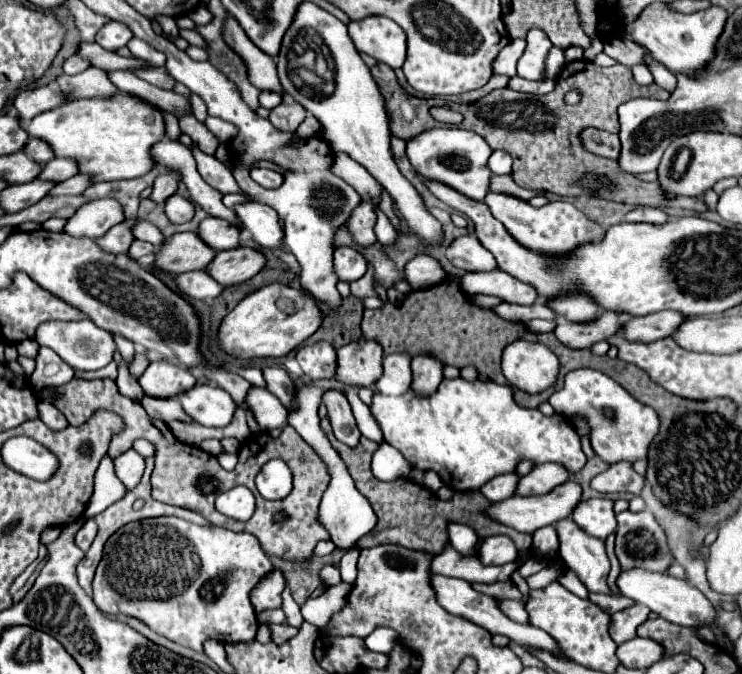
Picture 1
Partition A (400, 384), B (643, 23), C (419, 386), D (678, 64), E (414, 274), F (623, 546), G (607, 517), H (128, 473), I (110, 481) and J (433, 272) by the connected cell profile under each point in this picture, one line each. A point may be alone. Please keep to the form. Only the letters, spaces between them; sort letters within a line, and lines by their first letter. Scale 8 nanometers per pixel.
A
B D
C
E J
F
G
H
I

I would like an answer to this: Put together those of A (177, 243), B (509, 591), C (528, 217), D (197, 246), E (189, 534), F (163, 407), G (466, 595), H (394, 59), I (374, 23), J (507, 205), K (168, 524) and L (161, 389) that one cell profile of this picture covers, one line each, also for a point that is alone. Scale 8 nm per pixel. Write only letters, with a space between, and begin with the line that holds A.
A D
B
C J
E K
F
G
H I
L

